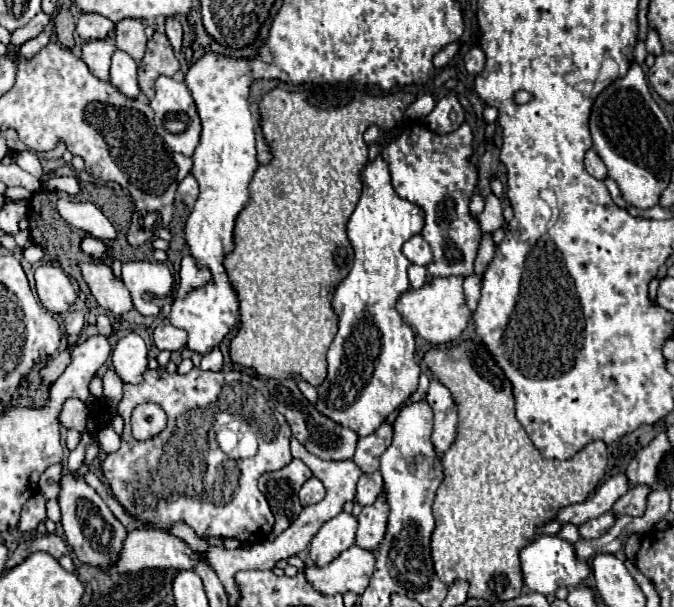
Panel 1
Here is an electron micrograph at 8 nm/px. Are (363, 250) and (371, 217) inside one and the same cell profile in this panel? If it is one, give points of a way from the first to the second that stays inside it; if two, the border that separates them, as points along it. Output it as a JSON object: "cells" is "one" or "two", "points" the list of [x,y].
{"cells":"one","points":[[360,244]]}

